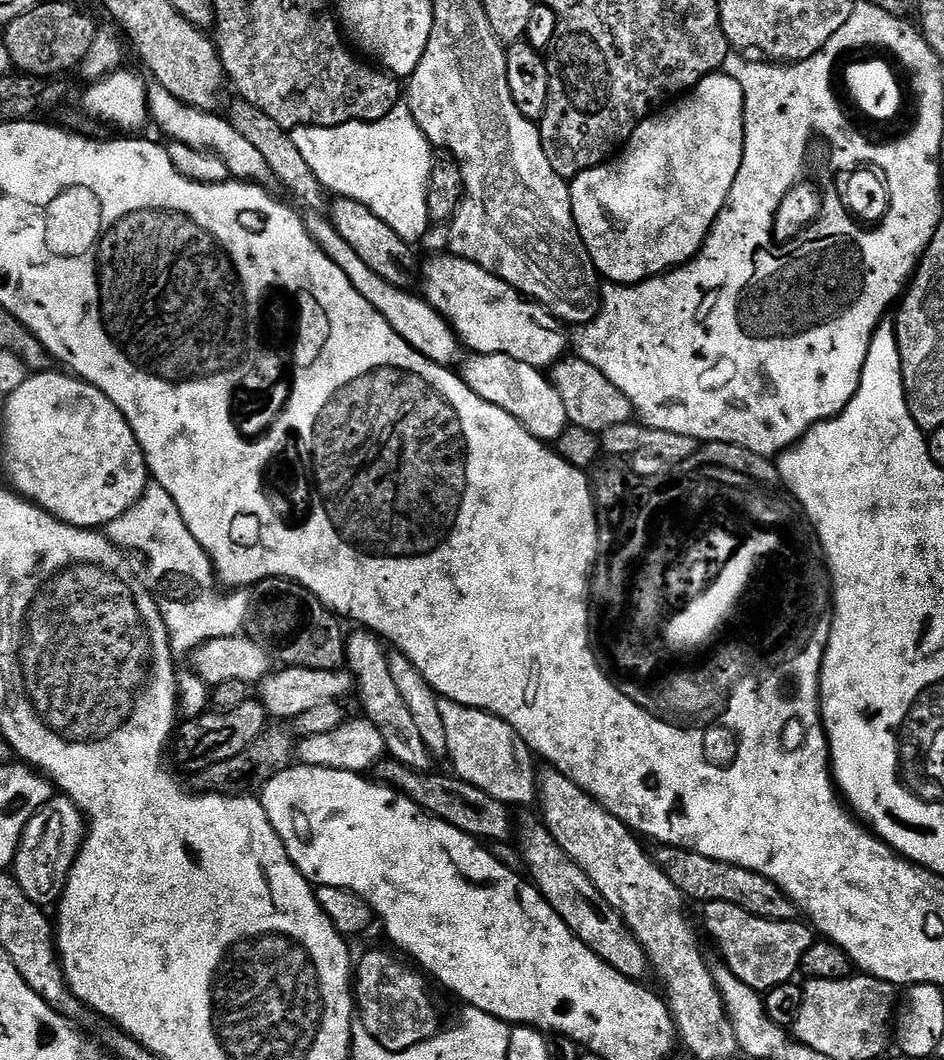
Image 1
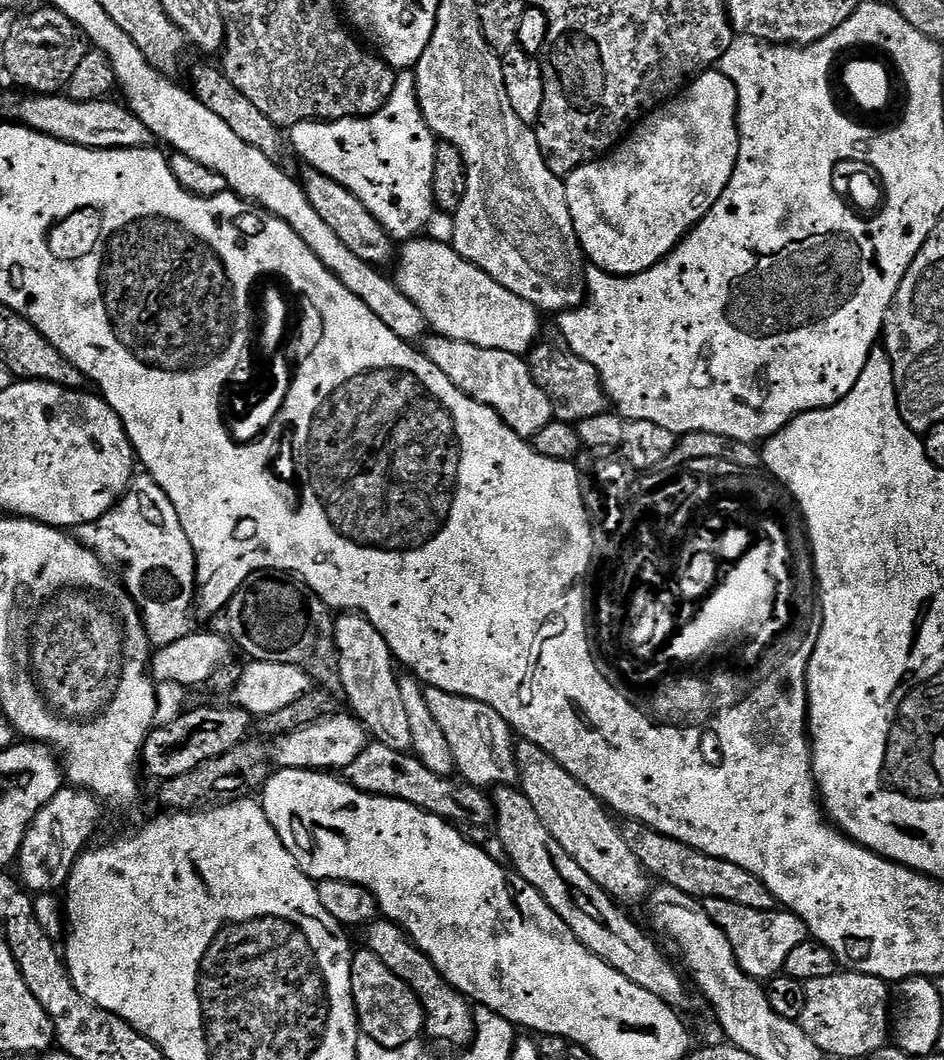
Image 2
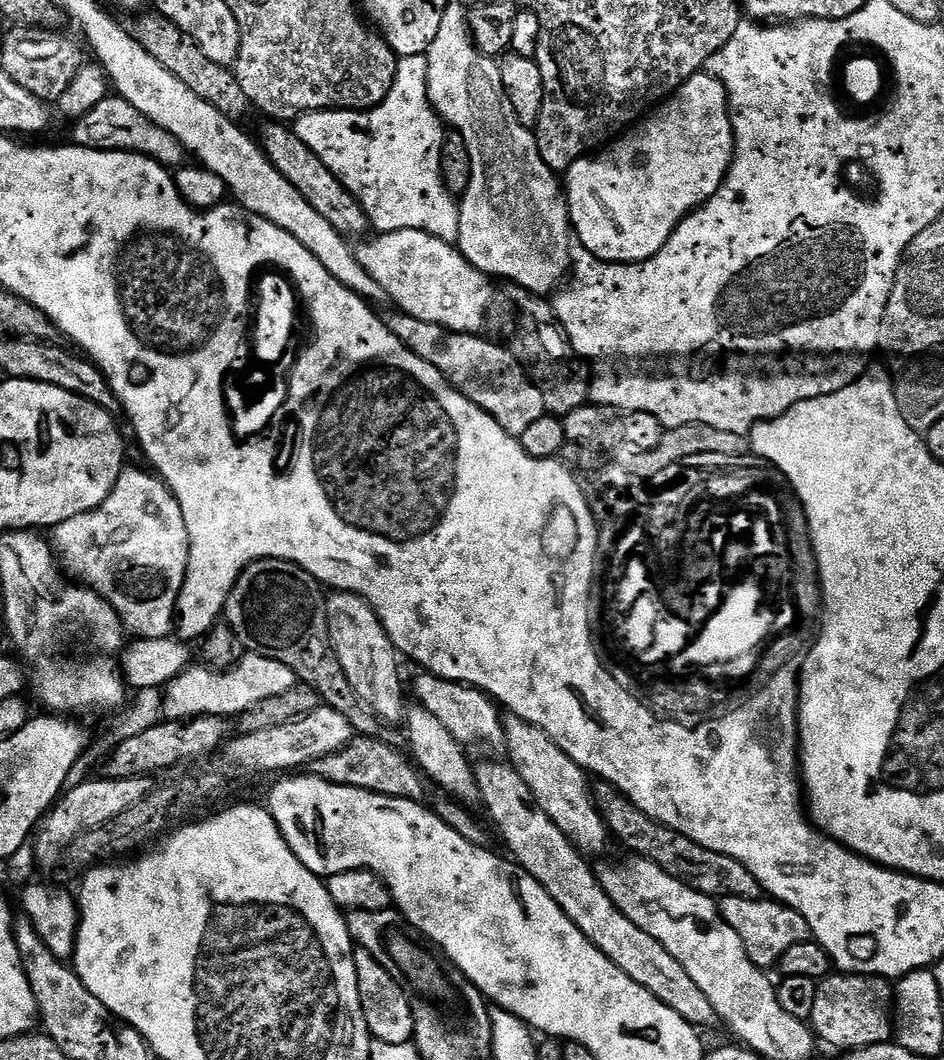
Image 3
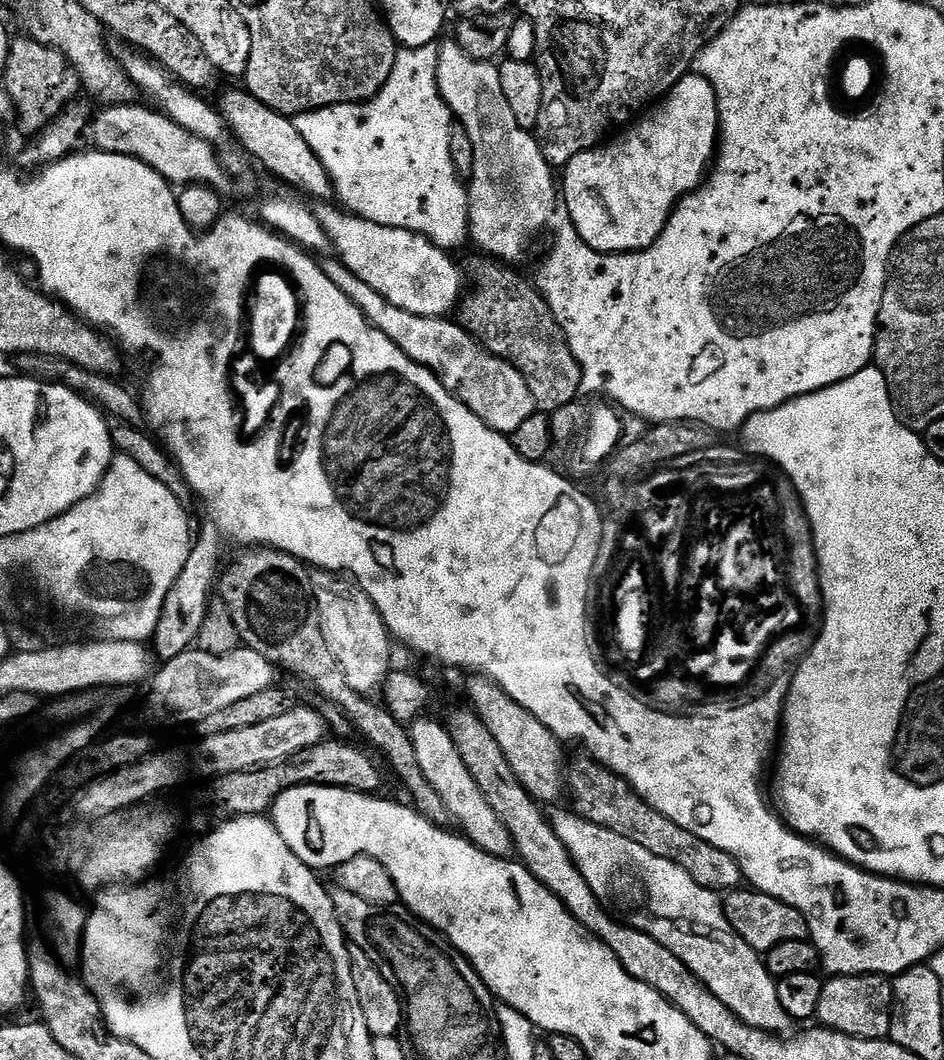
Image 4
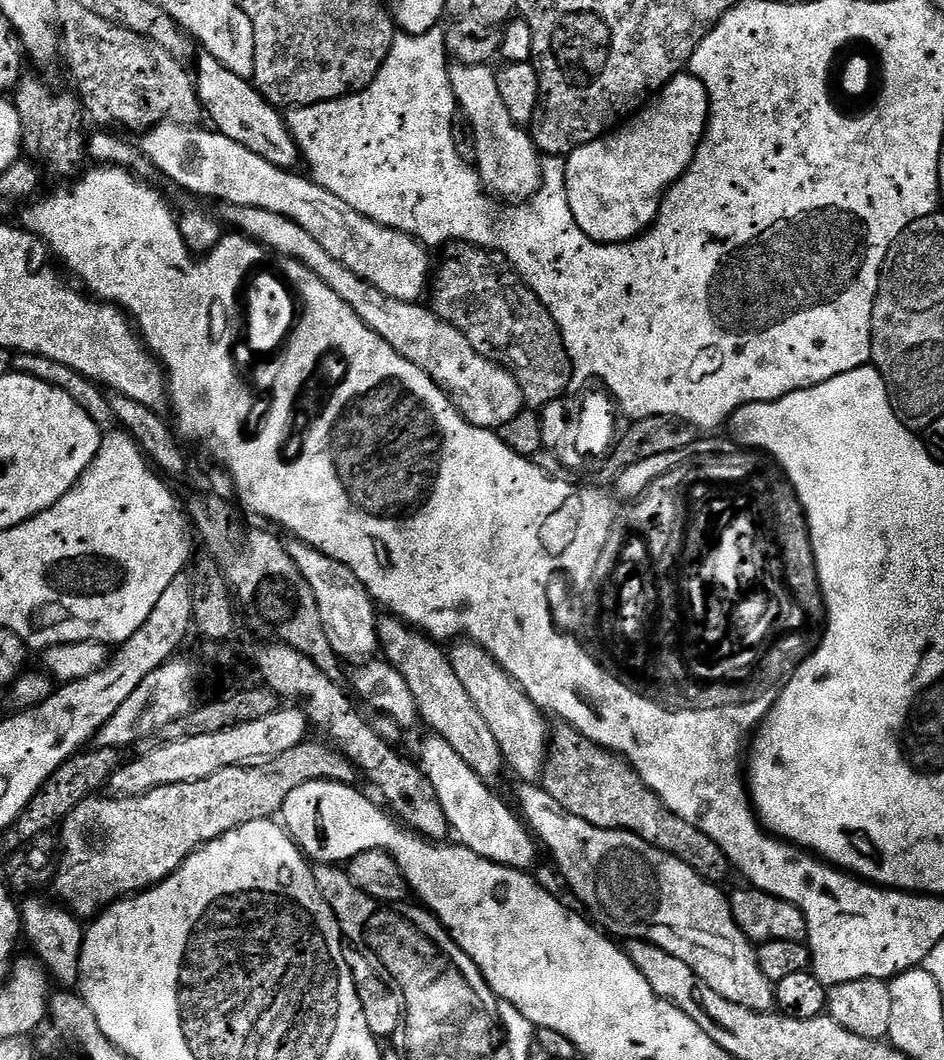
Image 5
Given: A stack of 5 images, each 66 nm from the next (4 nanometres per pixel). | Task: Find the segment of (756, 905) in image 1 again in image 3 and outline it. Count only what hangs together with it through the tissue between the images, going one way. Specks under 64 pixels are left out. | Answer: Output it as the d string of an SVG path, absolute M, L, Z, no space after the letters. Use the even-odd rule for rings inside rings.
M597 783L594 788L594 799L608 824L609 833L615 839L617 836L629 848L627 850L629 853L662 866L662 870L666 870L686 886L707 896L713 898L733 896L743 900L761 899L762 889L758 878L754 878L754 874L750 874L746 870L746 866L742 866L742 862L738 862L726 854L706 850L702 846L698 846L698 842L694 842L690 838L678 834L672 828L659 824L654 818L642 814L642 810L638 806L634 806L612 784Z

